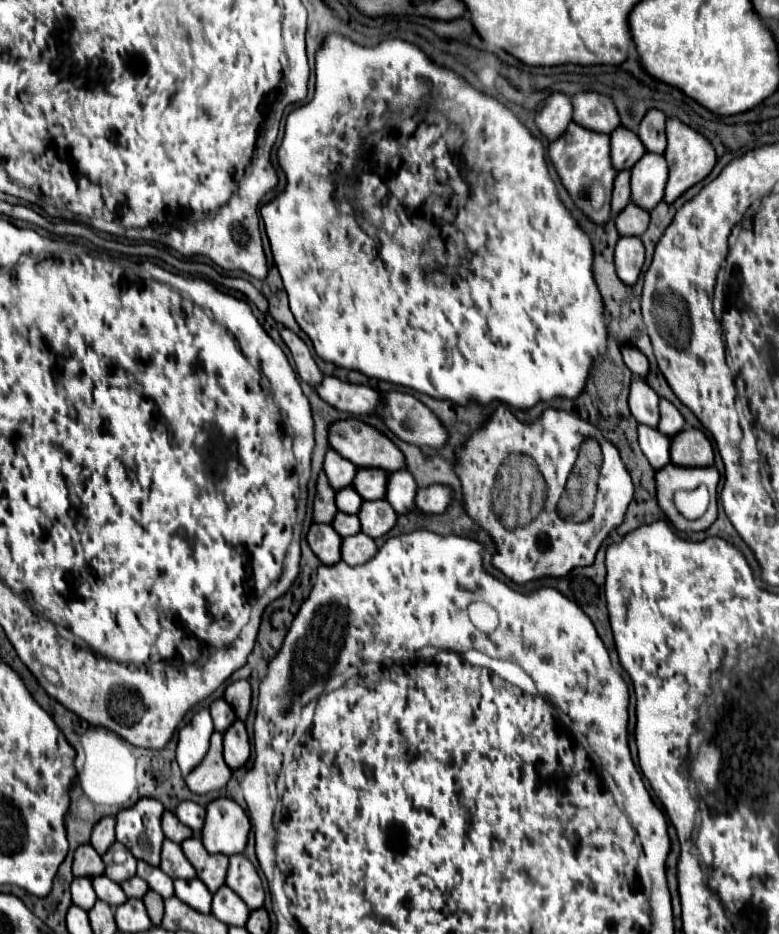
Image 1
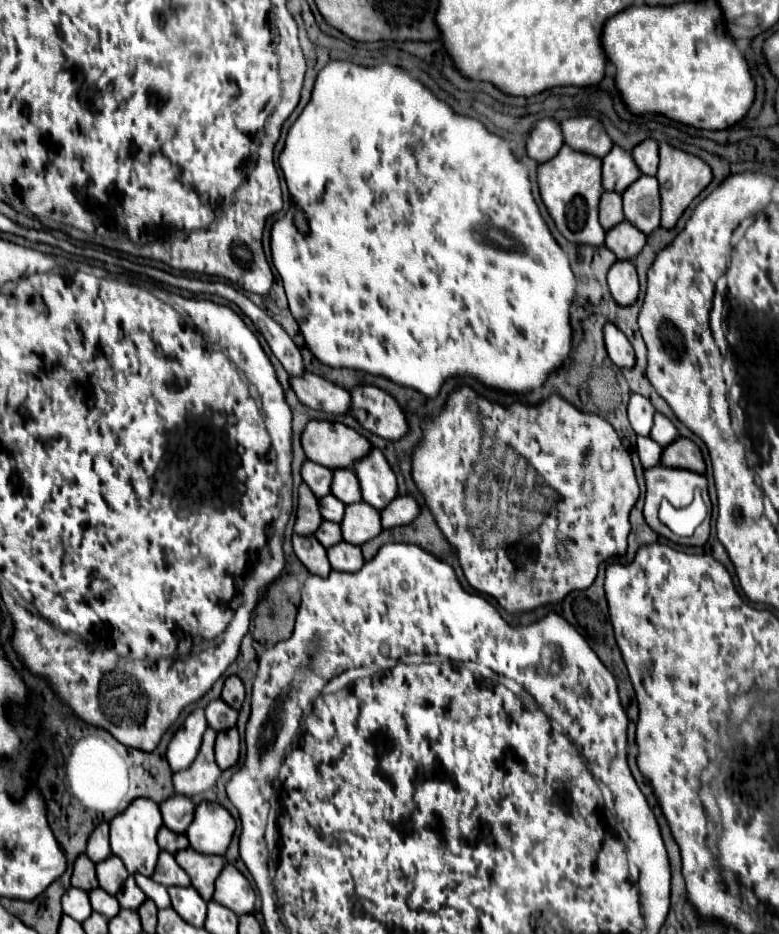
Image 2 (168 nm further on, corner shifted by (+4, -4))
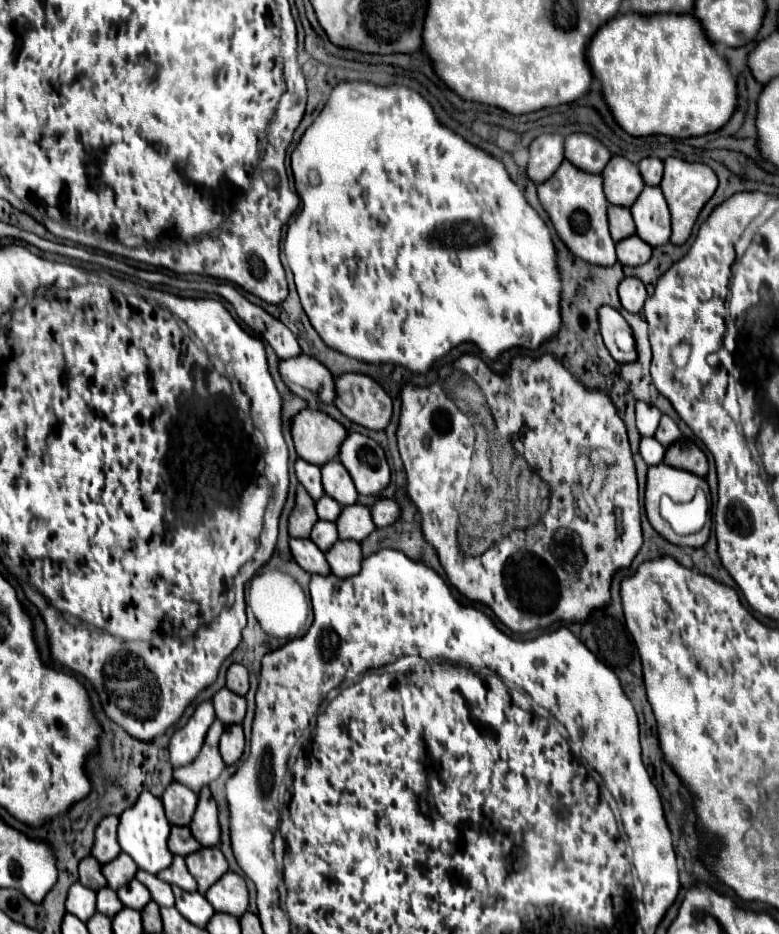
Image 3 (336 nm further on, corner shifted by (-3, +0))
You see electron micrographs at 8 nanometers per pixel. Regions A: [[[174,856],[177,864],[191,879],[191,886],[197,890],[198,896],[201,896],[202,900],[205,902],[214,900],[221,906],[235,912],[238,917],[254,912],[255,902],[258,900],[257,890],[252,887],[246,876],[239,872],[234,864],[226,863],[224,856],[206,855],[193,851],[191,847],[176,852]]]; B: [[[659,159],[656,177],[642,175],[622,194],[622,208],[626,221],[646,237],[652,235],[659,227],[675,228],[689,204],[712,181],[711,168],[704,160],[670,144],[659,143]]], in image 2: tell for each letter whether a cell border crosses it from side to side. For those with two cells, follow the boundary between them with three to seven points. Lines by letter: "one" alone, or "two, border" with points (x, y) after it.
A: two, border (226, 863), (214, 882), (212, 899)
B: two, border (656, 177), (661, 209), (660, 226)

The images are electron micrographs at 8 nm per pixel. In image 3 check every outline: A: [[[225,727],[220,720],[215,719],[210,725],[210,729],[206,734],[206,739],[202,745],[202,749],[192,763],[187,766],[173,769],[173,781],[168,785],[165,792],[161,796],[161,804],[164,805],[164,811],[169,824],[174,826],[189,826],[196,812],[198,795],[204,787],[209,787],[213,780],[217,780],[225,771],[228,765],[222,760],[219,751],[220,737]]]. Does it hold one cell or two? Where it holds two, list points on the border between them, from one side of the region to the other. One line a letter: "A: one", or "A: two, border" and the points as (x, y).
A: two, border (173, 781), (179, 781), (187, 785), (197, 795)

